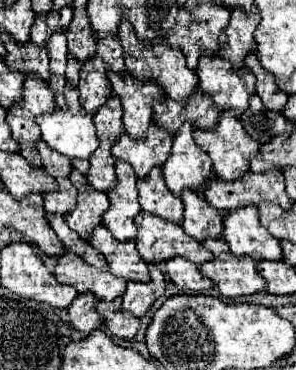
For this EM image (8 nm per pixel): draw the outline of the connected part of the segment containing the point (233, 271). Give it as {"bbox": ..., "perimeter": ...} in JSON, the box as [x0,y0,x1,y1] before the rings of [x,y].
{"bbox":[199,239,267,301],"perimeter":[[[207,239],[203,245],[215,257],[213,261],[201,265],[199,271],[217,285],[223,297],[235,301],[267,287],[263,277],[259,277],[257,263],[251,261],[251,257],[235,257],[223,239]]]}

